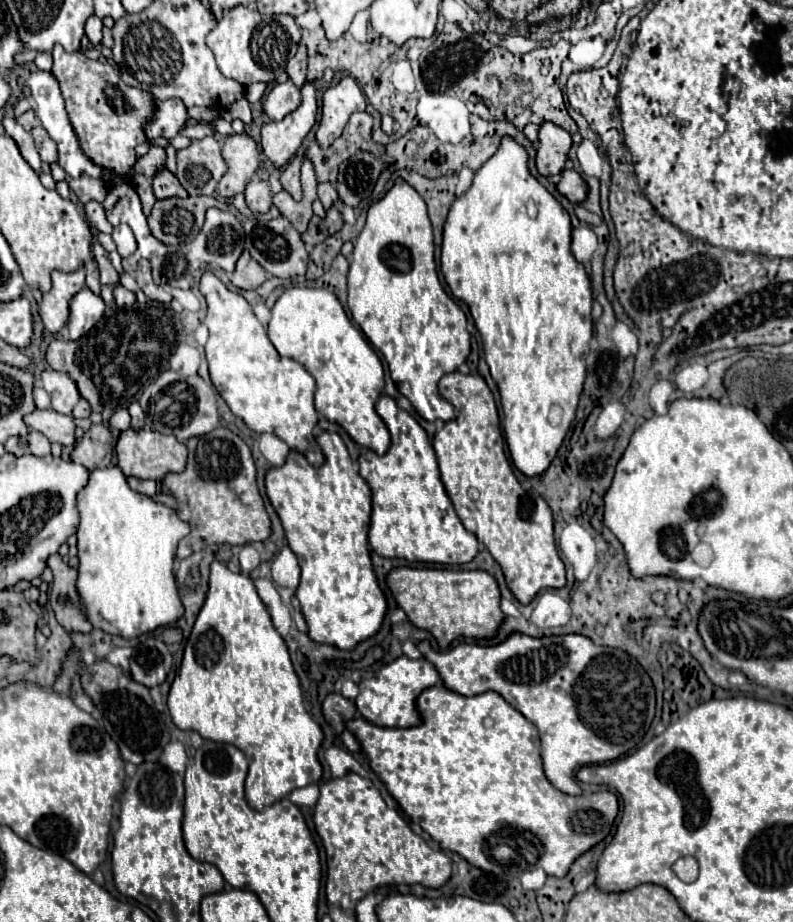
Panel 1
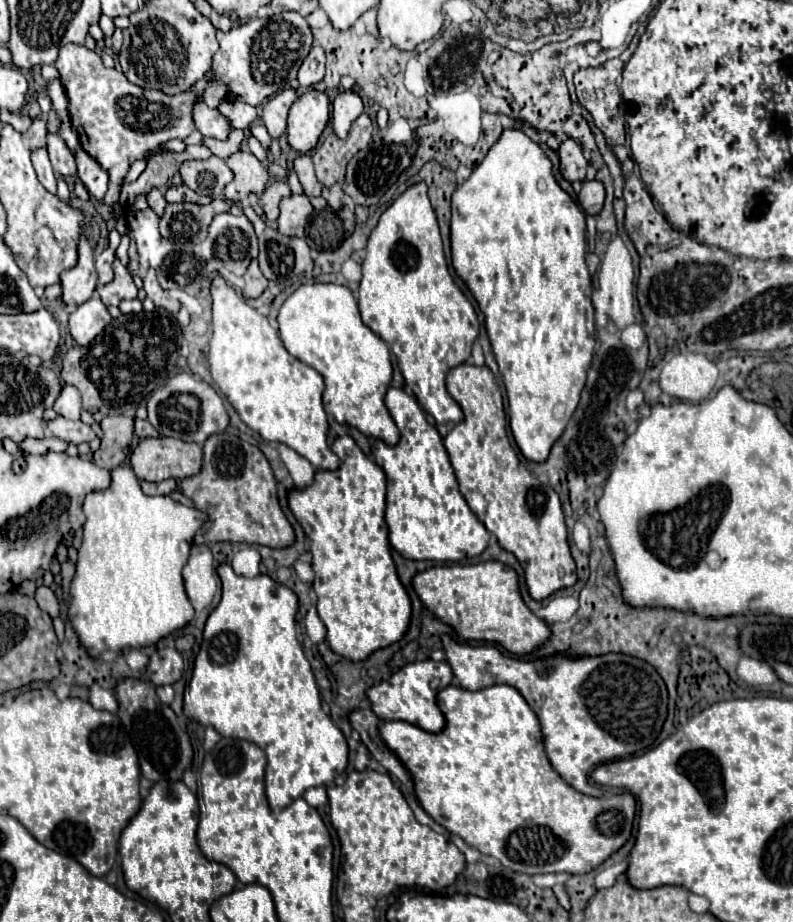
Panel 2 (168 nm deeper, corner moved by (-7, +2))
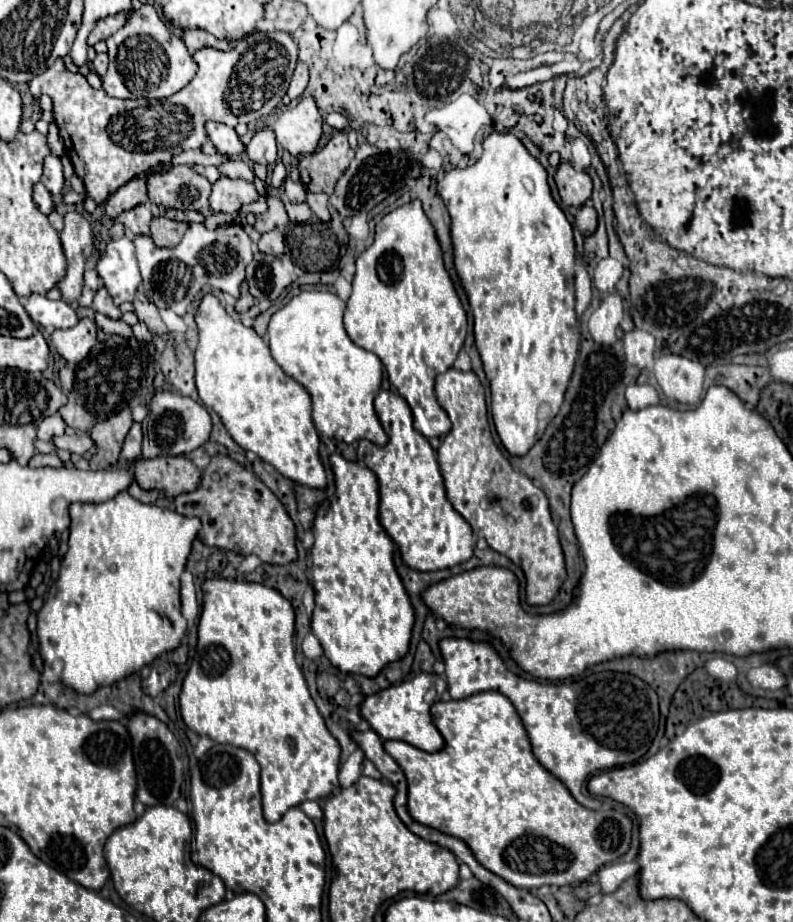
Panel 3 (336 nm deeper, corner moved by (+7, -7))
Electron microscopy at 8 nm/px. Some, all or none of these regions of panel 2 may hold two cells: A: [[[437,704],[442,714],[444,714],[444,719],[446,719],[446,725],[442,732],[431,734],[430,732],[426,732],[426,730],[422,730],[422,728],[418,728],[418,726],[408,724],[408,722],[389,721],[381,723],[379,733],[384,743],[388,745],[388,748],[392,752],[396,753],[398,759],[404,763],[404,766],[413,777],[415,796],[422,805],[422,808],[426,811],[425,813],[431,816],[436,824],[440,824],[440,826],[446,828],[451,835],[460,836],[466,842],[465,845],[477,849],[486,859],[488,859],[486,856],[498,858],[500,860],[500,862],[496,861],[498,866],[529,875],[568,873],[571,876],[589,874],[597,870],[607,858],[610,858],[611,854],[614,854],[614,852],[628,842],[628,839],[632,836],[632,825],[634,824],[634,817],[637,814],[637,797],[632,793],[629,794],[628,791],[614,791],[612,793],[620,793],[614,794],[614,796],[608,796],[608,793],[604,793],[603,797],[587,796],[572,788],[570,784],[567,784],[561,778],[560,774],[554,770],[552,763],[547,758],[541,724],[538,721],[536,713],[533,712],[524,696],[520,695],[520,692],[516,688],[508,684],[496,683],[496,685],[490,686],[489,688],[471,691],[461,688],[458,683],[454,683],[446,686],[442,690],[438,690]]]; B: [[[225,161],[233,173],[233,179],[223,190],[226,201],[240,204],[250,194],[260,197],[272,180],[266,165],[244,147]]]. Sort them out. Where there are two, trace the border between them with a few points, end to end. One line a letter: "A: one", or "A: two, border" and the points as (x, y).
A: one
B: one

